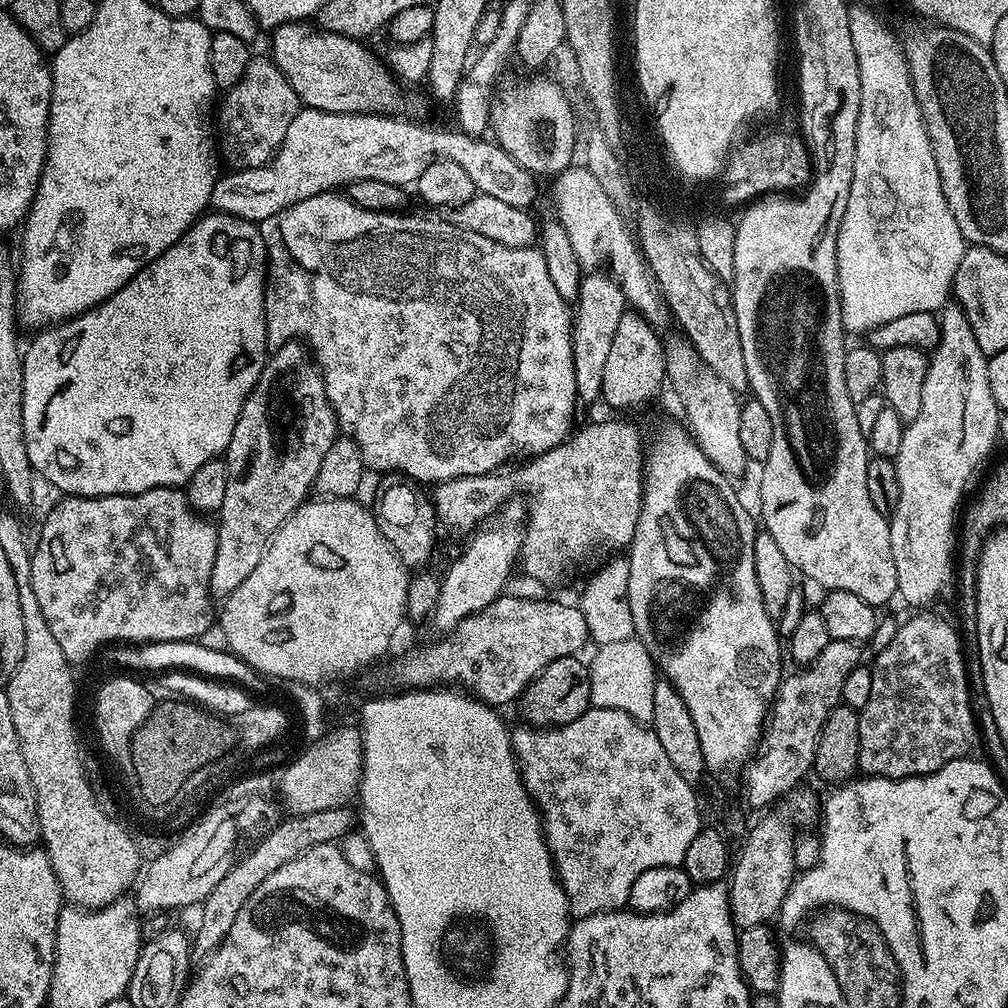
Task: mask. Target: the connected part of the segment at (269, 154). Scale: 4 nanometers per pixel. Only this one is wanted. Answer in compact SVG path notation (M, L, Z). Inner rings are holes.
M254 58L246 66L246 74L230 89L227 89L224 105L218 108L218 144L222 156L232 163L233 169L258 168L267 165L279 150L280 143L293 122L296 113L301 110L300 100L294 94L288 79L282 70L270 58Z

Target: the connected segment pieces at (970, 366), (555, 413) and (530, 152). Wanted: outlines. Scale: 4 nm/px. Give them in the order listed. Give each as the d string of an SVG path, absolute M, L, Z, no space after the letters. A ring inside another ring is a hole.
M949 302L941 307L938 313L940 322L940 345L931 353L928 361L928 373L926 374L926 386L922 386L922 410L918 410L918 418L907 421L904 433L902 434L902 446L898 454L894 457L896 469L898 470L898 506L896 513L890 517L888 529L890 530L890 546L894 554L894 570L896 571L896 591L899 599L904 599L908 604L928 604L944 587L948 584L948 579L953 579L954 564L952 568L952 543L958 540L958 513L961 511L960 499L964 496L964 487L968 484L968 479L980 468L980 463L992 452L992 447L998 444L1000 417L1002 415L1000 407L994 402L994 394L990 394L990 378L988 377L988 357L978 346L978 338L974 338L972 321L966 318L962 306L955 302Z
M341 194L338 198L338 214L358 214L358 230L364 238L358 244L346 244L344 248L325 248L316 236L316 222L306 222L312 206L298 206L298 210L284 208L281 212L261 220L258 224L266 257L266 334L269 349L284 344L303 342L310 349L314 363L324 377L326 398L334 414L339 431L360 448L365 469L376 472L405 472L413 481L445 480L432 494L436 515L441 525L457 528L462 534L473 531L468 520L460 520L460 504L456 504L456 484L472 484L472 492L480 485L480 476L492 474L499 464L519 454L523 448L533 448L533 453L549 452L564 443L573 431L572 415L576 412L578 397L575 384L574 358L572 357L573 313L569 301L558 294L554 282L546 270L546 258L539 247L508 249L482 234L455 226L451 222L439 224L436 220L419 220L409 214L371 212L363 209Z
M536 74L533 80L528 80L525 84L508 84L504 88L504 93L497 95L492 101L492 113L490 128L494 135L495 143L500 145L501 150L510 154L518 166L522 166L528 172L537 177L555 177L557 172L564 171L573 163L572 155L578 152L578 119L577 113L569 100L569 95L556 84L555 79L548 80L544 74Z

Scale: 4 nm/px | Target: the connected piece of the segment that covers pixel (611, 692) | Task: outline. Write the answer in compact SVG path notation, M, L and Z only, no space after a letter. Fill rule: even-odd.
M631 638L622 642L610 642L609 645L599 645L595 651L596 657L590 660L588 670L591 707L622 710L635 720L651 721L658 673L646 646L642 646L640 640Z

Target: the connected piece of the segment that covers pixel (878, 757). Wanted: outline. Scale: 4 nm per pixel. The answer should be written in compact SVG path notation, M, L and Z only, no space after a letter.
M916 616L899 625L894 640L886 650L874 656L871 665L873 682L870 698L859 711L859 771L864 776L881 776L905 780L911 776L928 776L952 760L968 756L972 732L978 728L968 691L968 672L964 663L962 636L940 616Z

